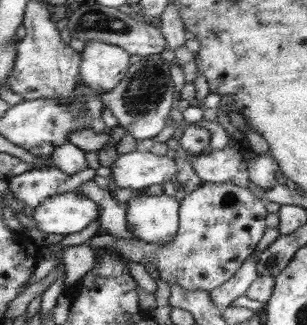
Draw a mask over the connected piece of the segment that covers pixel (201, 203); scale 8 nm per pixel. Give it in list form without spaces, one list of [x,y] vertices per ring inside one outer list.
[[[203,182],[180,201],[180,229],[172,242],[150,246],[141,240],[103,233],[90,238],[88,243],[93,250],[116,249],[125,260],[143,266],[149,264],[152,251],[157,258],[153,264],[163,281],[173,281],[189,291],[211,292],[231,279],[255,251],[267,227],[265,217],[265,203],[253,197],[250,190],[235,183]]]

